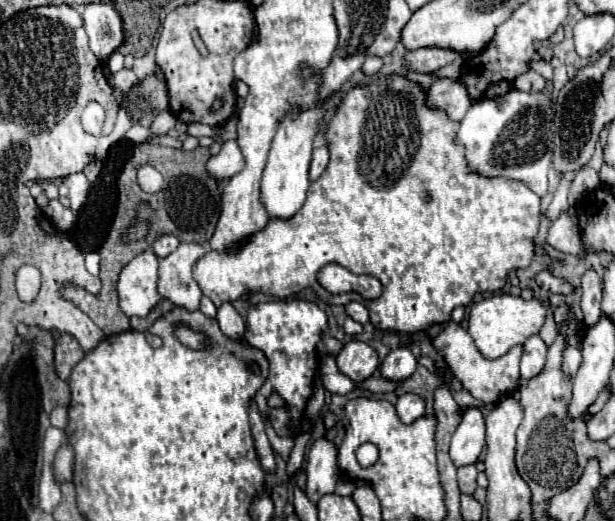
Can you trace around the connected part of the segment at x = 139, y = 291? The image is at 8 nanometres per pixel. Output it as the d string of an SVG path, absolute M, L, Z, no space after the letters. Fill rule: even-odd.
M152 249L134 257L120 273L118 295L120 309L128 317L146 317L160 301L158 293L158 265L160 259Z

